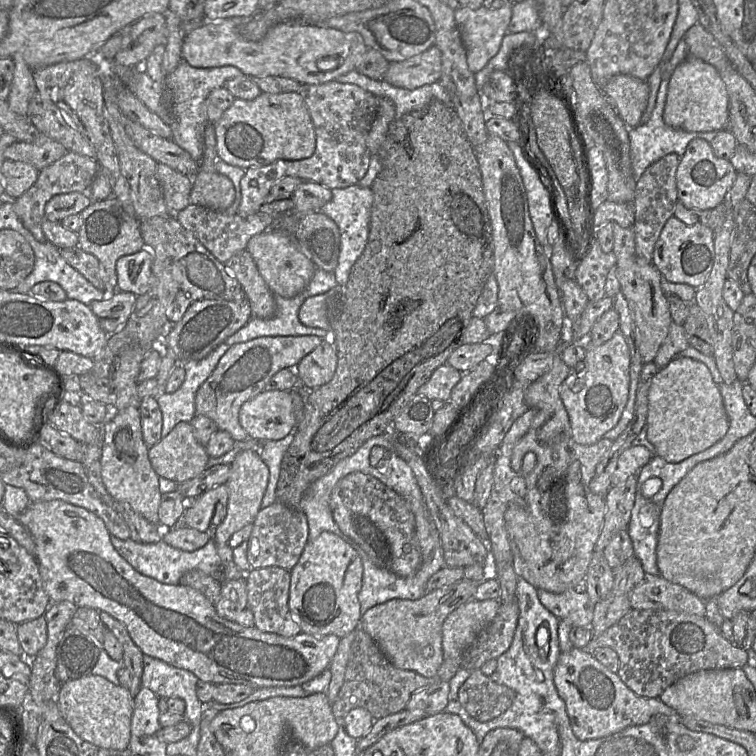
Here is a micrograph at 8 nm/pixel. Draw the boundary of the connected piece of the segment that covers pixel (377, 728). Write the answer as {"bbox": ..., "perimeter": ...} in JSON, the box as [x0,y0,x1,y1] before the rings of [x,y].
{"bbox":[357,711,425,754],"perimeter":[[[402,711],[374,720],[371,729],[358,740],[357,754],[362,754],[369,747],[379,741],[386,733],[399,727],[411,724],[425,717],[422,711]]]}

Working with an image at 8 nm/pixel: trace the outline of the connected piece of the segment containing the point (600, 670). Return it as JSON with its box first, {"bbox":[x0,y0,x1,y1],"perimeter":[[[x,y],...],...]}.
{"bbox":[553,647,678,741],"perimeter":[[[573,647],[569,652],[560,653],[553,681],[565,703],[573,734],[581,741],[603,738],[630,726],[644,725],[657,716],[678,718],[676,712],[658,698],[637,696],[615,673],[584,649]]]}

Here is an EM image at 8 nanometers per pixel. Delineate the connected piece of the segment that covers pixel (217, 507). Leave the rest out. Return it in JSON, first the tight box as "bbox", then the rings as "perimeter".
{"bbox":[182,484,229,533],"perimeter":[[[226,484],[204,492],[187,502],[182,524],[201,532],[213,533],[226,515],[228,500],[229,490]]]}

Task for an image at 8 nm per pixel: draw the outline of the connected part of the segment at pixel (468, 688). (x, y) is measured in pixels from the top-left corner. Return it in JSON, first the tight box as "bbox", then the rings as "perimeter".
{"bbox":[458,670,514,723],"perimeter":[[[481,670],[471,671],[458,691],[458,701],[471,717],[482,723],[503,714],[514,699],[514,690],[493,682]]]}

